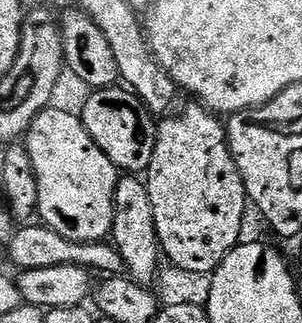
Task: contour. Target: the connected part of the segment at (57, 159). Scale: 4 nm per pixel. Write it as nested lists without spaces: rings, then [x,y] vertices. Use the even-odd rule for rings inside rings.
[[[49,105],[30,125],[26,136],[26,146],[30,153],[30,161],[34,169],[34,177],[38,181],[38,201],[36,209],[41,224],[54,233],[62,233],[72,243],[98,243],[107,240],[112,233],[114,221],[114,193],[122,178],[110,157],[98,149],[98,145],[90,137],[84,127],[83,118],[79,114],[71,115],[57,105]]]

